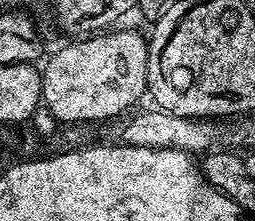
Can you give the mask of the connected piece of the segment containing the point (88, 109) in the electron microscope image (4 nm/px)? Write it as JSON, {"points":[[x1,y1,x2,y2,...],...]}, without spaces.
{"points":[[106,29,88,37,74,38,66,47,59,48,49,60,44,60,41,98,44,110,58,124,97,123,100,119,124,116,138,106,136,103,141,95,143,99,147,91,149,56,146,36,137,31,117,30,121,29]]}

